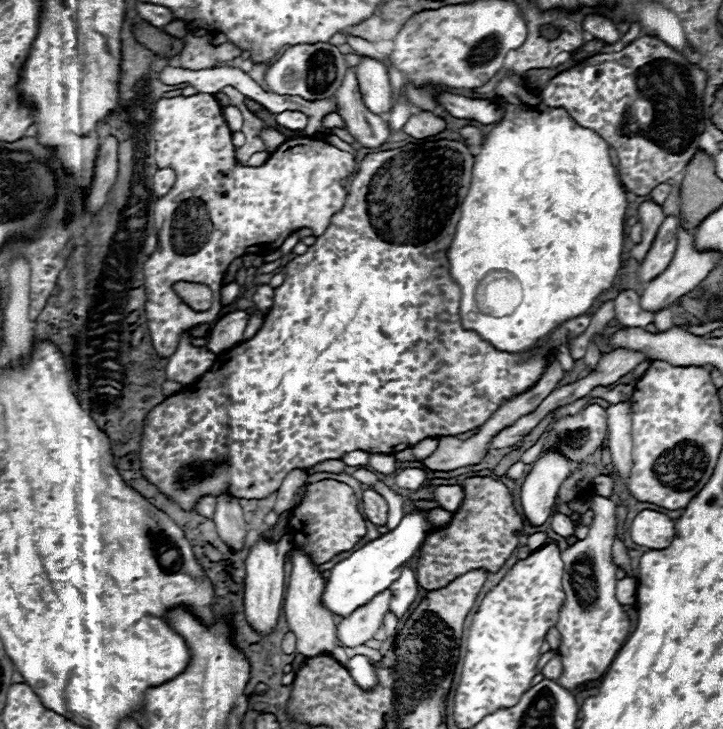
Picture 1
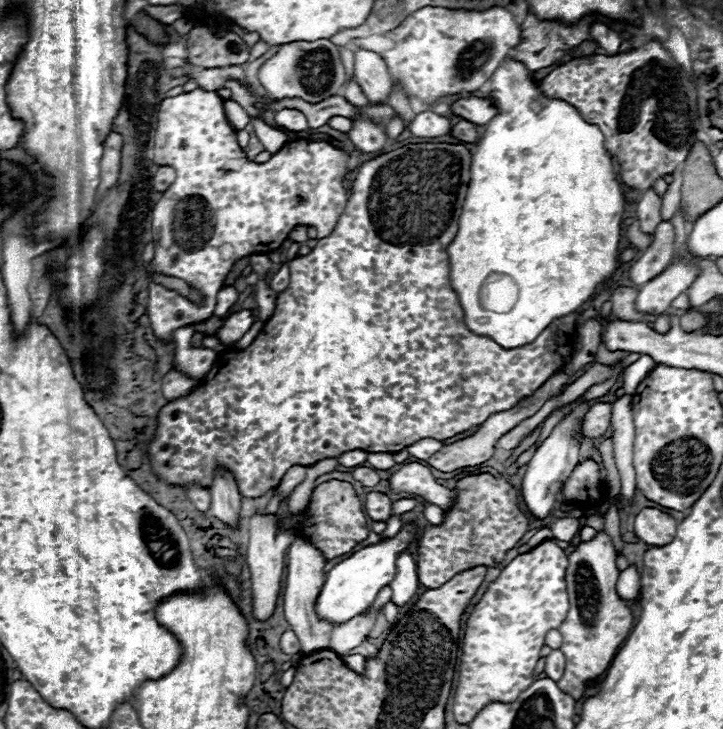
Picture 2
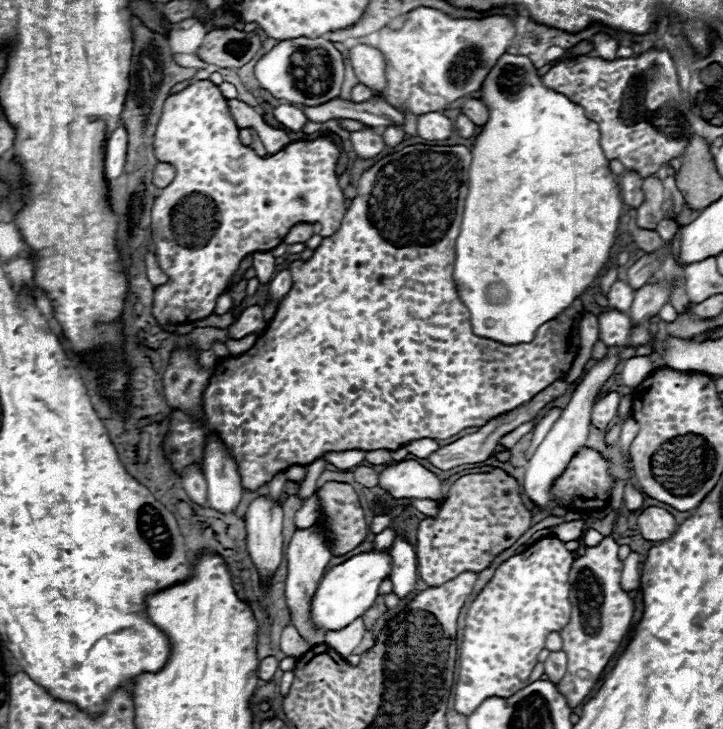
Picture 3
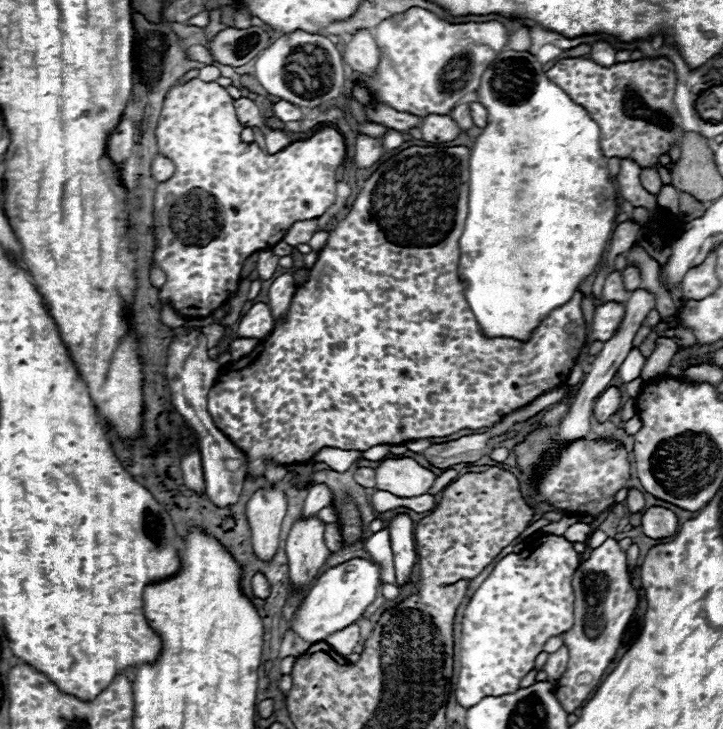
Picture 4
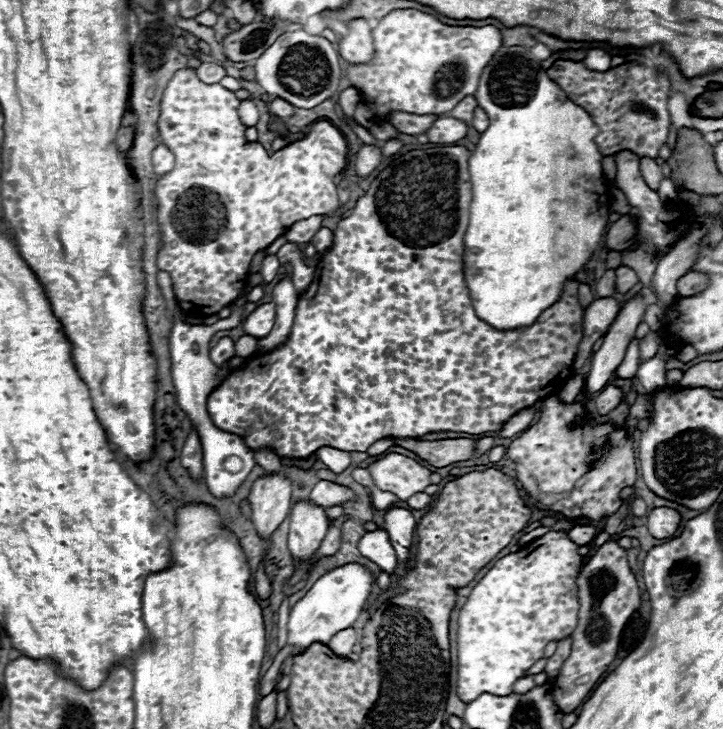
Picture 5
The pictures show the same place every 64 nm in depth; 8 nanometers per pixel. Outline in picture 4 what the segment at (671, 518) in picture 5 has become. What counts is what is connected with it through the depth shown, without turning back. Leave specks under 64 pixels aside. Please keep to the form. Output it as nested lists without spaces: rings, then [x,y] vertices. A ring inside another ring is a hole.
[[[654,506],[642,514],[642,530],[648,538],[654,538],[654,540],[668,538],[676,532],[676,528],[678,528],[678,518],[668,508]]]

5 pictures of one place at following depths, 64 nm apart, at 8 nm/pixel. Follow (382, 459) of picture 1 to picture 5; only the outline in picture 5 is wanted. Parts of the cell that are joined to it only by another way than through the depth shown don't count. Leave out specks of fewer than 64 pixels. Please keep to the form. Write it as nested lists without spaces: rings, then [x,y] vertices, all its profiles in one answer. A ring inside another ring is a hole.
[[[382,438],[382,440],[374,442],[374,444],[368,448],[368,454],[370,454],[370,456],[380,456],[380,454],[384,454],[390,446],[394,446],[394,440],[392,440],[392,438]]]

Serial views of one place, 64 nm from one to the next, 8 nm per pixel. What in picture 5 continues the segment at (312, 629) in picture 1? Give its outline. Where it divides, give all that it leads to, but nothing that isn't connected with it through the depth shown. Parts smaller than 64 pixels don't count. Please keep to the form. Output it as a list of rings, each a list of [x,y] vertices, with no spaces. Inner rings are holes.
[[[300,500],[290,510],[288,550],[294,558],[310,558],[328,532],[328,518],[322,506]]]

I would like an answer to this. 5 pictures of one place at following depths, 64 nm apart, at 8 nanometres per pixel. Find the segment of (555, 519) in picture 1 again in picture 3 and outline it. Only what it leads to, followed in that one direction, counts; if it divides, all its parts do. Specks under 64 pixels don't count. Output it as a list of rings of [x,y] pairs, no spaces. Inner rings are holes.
[[[574,520],[574,522],[560,524],[554,534],[562,542],[570,542],[570,540],[580,540],[584,536],[584,532],[586,532],[586,524],[582,520]]]

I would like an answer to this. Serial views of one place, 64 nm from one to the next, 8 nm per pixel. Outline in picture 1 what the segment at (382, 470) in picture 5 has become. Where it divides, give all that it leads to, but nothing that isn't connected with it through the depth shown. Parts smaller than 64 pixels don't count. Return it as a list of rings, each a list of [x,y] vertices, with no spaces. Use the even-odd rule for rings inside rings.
[[[404,468],[400,470],[396,476],[394,476],[394,482],[398,488],[404,488],[404,490],[422,490],[422,488],[428,488],[428,474],[426,474],[426,468]],[[436,486],[432,490],[432,500],[448,512],[456,512],[464,500],[464,492],[460,486]]]

